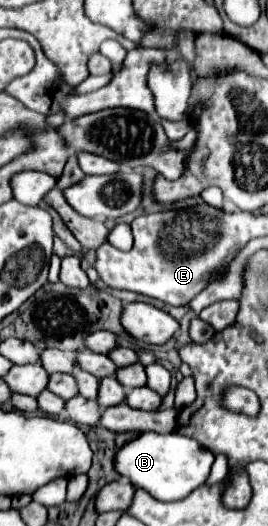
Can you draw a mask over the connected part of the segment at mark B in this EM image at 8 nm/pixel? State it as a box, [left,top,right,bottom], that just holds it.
[115,432,215,502]

